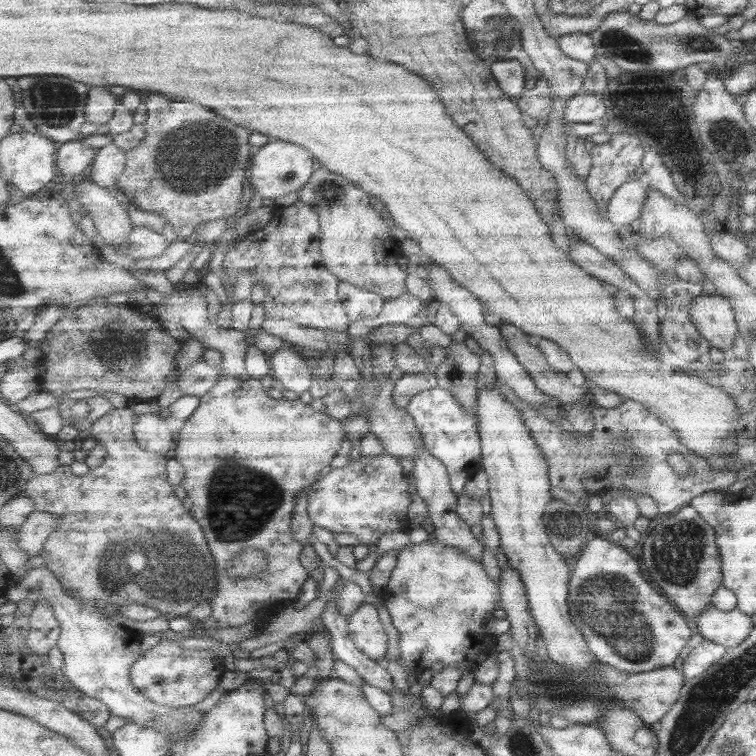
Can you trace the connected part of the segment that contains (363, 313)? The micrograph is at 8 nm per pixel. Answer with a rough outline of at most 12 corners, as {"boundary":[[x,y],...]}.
{"boundary":[[349,282],[341,284],[341,308],[351,324],[383,314],[387,300]]}

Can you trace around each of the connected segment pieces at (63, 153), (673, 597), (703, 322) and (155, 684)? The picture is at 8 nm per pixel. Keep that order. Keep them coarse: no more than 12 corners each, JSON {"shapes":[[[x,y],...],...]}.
{"shapes":[[[81,142],[59,148],[59,172],[67,182],[91,174],[99,150]],[[697,508],[657,516],[653,582],[691,622],[723,586],[715,528]],[[705,288],[687,308],[703,338],[731,356],[737,324],[729,302]],[[159,640],[131,670],[155,704],[205,700],[227,670],[209,650]]]}

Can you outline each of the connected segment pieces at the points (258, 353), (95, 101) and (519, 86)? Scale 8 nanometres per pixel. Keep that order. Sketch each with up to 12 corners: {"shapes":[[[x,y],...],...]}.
{"shapes":[[[263,302],[253,310],[247,370],[263,380],[273,372],[271,356],[253,342],[263,330]],[[105,86],[91,88],[87,122],[103,132],[115,118],[121,96]],[[519,60],[495,62],[501,90],[519,102],[531,82]]]}

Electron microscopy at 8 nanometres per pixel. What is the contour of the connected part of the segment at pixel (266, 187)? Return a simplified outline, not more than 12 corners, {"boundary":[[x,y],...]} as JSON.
{"boundary":[[271,142],[253,156],[253,194],[299,192],[315,174],[313,154]]}

